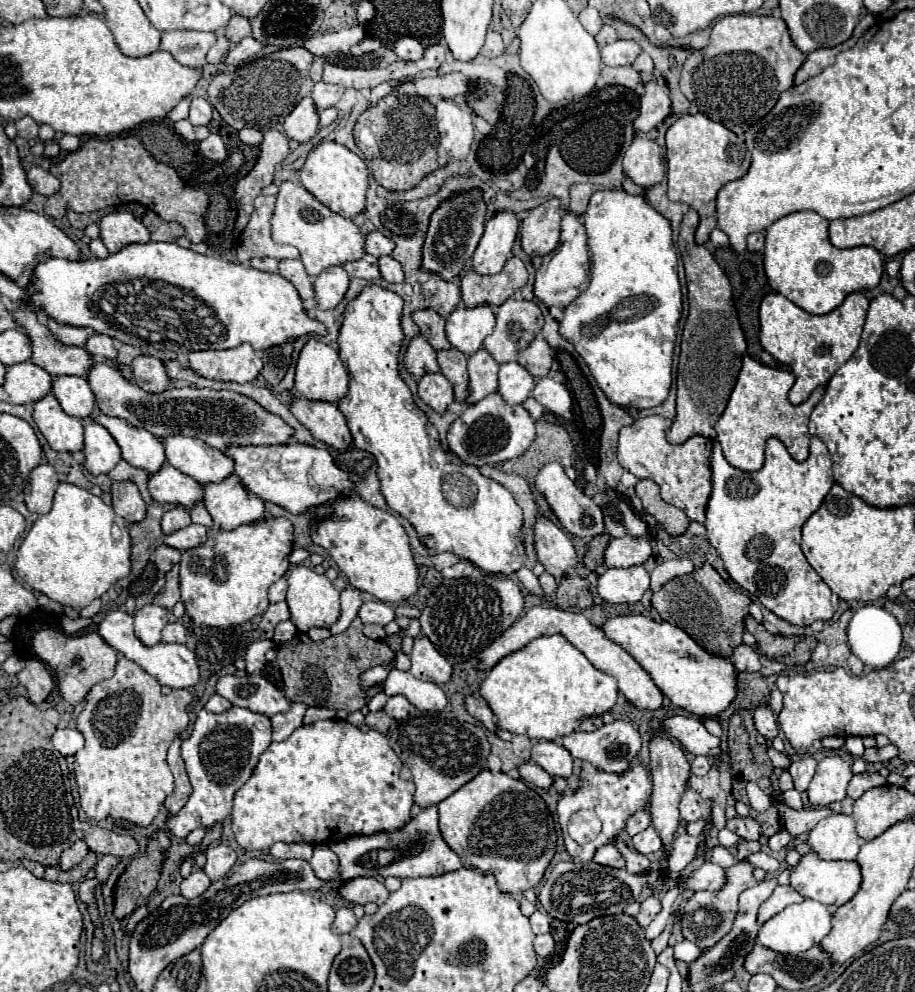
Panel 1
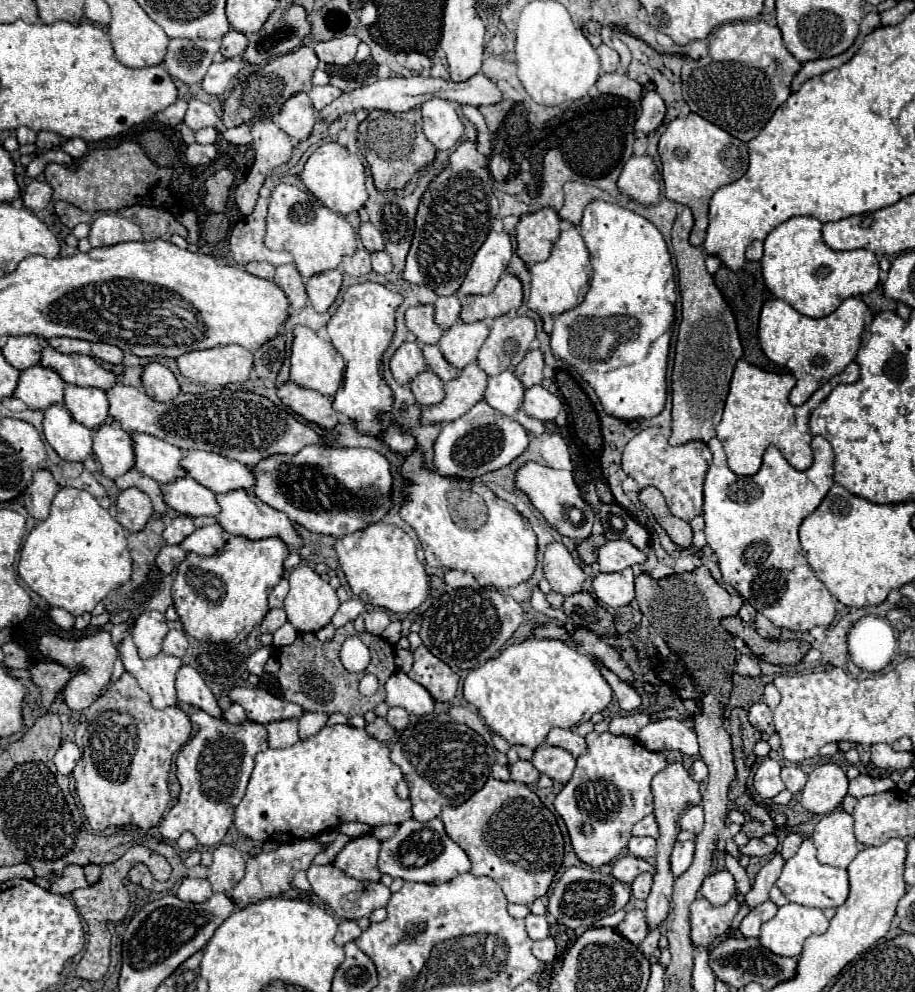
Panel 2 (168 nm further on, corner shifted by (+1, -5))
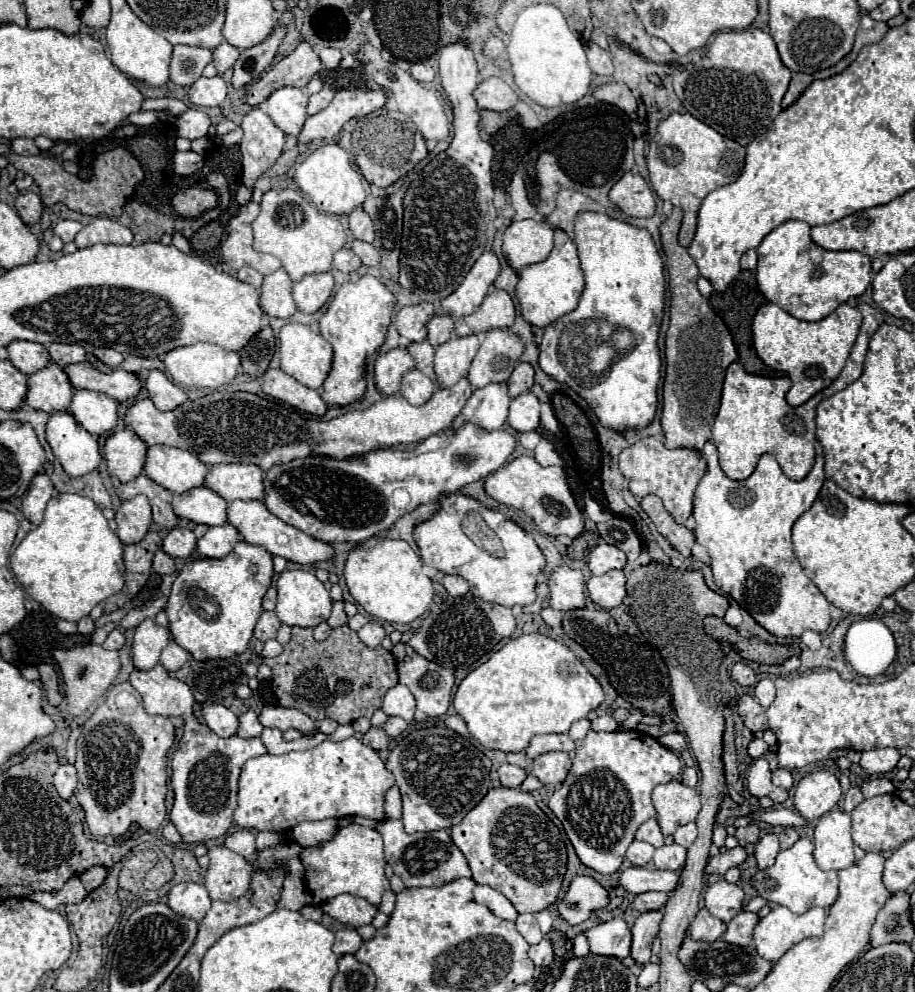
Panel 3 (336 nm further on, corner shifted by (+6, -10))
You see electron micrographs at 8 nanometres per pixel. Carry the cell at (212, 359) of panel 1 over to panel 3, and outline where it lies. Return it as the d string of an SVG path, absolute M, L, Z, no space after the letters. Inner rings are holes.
M196 342L190 346L174 348L162 356L162 362L174 382L178 382L182 386L198 386L198 388L212 388L212 390L232 382L232 378L236 376L238 368L240 368L240 358L236 352L228 352L228 350L224 350L216 344L208 344L208 342Z

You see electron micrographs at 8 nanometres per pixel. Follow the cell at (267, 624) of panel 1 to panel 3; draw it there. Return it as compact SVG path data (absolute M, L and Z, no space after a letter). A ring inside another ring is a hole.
M262 612L260 620L258 620L256 628L254 628L254 636L258 640L262 640L262 642L266 642L270 638L276 638L276 632L278 632L280 624L282 622L278 620L278 616L274 612Z

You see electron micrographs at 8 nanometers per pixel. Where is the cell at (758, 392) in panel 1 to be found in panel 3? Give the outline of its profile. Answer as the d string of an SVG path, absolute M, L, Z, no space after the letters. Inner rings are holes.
M858 304L858 310L864 316L862 328L845 367L838 378L832 382L832 386L824 388L802 406L794 408L786 402L786 392L792 386L792 380L788 376L764 378L764 376L744 372L744 368L738 362L732 362L728 366L720 410L712 426L712 442L718 448L720 466L728 478L746 480L754 472L762 454L776 456L780 468L790 480L806 478L806 474L812 470L814 460L816 460L816 434L814 434L816 432L816 422L814 422L816 406L824 398L844 390L848 384L861 376L868 342L874 336L874 332L880 328L880 324L884 324L884 312L880 308L870 306L870 304Z

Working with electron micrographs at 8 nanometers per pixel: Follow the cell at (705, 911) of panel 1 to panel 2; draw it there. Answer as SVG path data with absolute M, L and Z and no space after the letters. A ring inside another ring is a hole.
M737 895L731 897L729 903L715 907L707 899L697 899L691 905L691 941L693 945L711 945L719 935L729 929L731 919L739 911Z

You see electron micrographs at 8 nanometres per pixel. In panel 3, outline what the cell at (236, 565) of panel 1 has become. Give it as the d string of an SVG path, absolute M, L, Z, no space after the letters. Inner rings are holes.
M244 540L238 542L238 546L224 558L196 558L188 560L184 568L180 570L178 578L172 584L172 592L166 604L166 614L168 614L168 628L186 652L194 660L226 660L236 654L242 654L248 648L248 642L252 638L252 630L260 618L262 610L262 596L270 588L272 582L272 554L264 550L262 546L252 546L246 544Z

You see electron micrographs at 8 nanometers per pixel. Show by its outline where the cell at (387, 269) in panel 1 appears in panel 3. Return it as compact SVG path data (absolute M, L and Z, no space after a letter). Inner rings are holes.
M354 240L354 242L352 242L352 250L362 258L362 262L364 262L366 266L376 266L376 264L380 262L378 250L376 250L372 244L364 242L364 240Z

